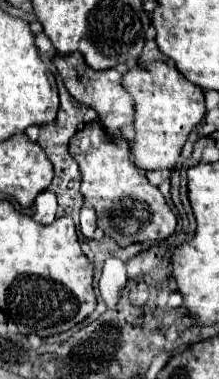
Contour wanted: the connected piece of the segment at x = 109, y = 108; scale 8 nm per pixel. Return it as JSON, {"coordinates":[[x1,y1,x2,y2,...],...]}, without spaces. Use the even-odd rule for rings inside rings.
{"coordinates":[[78,51,70,53,70,55,56,55,54,57,54,65,58,67,58,73,60,73,66,89,70,91,70,95,76,101,86,103,88,107,96,109,100,119,102,119,102,125,108,129,108,133,116,133,124,125,132,125,134,123,134,99,122,87,122,73,118,73,116,69,94,71,94,69,88,67,88,63,84,61,82,53,78,53]]}

